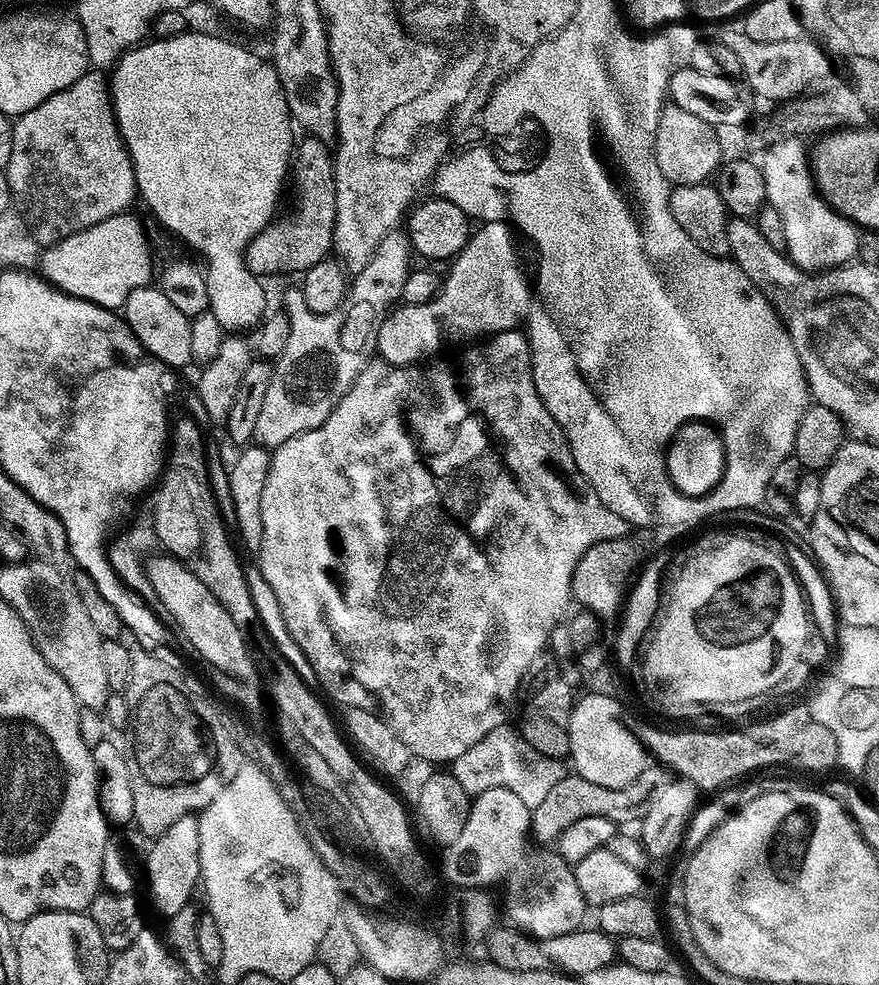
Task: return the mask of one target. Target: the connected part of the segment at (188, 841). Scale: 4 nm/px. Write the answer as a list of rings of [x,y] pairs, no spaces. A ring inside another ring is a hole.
[[[195,815],[183,816],[165,832],[151,841],[152,849],[146,852],[146,880],[148,876],[148,896],[152,899],[152,908],[167,918],[178,914],[193,903],[192,891],[197,891],[200,879],[200,859],[198,858],[198,826]]]

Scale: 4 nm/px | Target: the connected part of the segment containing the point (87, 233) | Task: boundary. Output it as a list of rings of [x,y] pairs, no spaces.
[[[133,214],[106,218],[106,222],[98,222],[94,226],[86,226],[86,230],[78,230],[57,244],[47,245],[38,257],[38,272],[48,283],[71,296],[94,302],[103,308],[123,309],[126,298],[134,294],[134,290],[147,288],[153,283],[152,248],[148,245],[148,236],[144,233],[144,224]]]

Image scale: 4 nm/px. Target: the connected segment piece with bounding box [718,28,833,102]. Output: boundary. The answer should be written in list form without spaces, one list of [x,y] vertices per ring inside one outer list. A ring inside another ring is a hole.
[[[728,28],[724,33],[719,33],[718,39],[730,46],[738,62],[742,62],[740,76],[743,83],[764,100],[783,102],[803,96],[809,90],[823,85],[833,75],[832,64],[828,61],[829,53],[823,47],[812,48],[813,41],[808,38],[790,42],[754,42],[754,38],[747,36],[743,30],[736,29],[735,32]]]

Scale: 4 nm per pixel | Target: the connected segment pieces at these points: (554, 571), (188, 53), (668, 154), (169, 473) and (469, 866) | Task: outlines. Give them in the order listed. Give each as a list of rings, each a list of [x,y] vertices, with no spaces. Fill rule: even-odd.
[[[520,330],[500,332],[497,336],[487,337],[473,348],[476,349],[469,354],[468,361],[464,364],[465,388],[456,381],[456,376],[448,364],[440,364],[437,368],[428,369],[424,369],[424,366],[399,368],[393,364],[387,364],[382,359],[373,359],[364,367],[362,374],[358,374],[358,378],[350,386],[350,390],[343,399],[337,402],[330,418],[326,418],[326,422],[322,426],[298,434],[274,449],[271,453],[270,470],[266,474],[266,484],[262,486],[262,542],[258,549],[258,555],[260,555],[258,566],[262,570],[262,578],[266,578],[266,582],[270,582],[270,590],[274,590],[274,598],[278,598],[278,606],[282,606],[282,618],[286,622],[286,630],[290,630],[290,638],[294,638],[294,642],[298,642],[298,650],[302,650],[302,654],[306,654],[310,666],[314,666],[314,674],[319,687],[324,687],[338,703],[344,704],[343,706],[348,708],[375,709],[392,727],[394,734],[398,734],[398,738],[402,738],[402,742],[406,742],[409,753],[413,757],[421,756],[422,759],[436,764],[432,766],[444,766],[456,760],[458,754],[466,754],[466,750],[470,750],[470,746],[474,746],[474,742],[486,738],[486,734],[490,734],[490,730],[501,727],[507,721],[504,719],[508,716],[508,707],[511,704],[513,707],[514,701],[517,699],[520,683],[530,662],[534,662],[534,658],[538,658],[545,651],[553,630],[565,619],[564,611],[567,610],[568,604],[573,603],[572,575],[582,554],[586,554],[586,550],[590,550],[590,546],[598,546],[598,542],[610,542],[614,538],[627,536],[630,532],[626,518],[618,518],[618,514],[614,514],[614,510],[610,510],[602,502],[602,498],[598,498],[598,494],[594,494],[594,486],[590,486],[588,479],[576,469],[568,439],[564,437],[564,429],[558,426],[558,422],[554,422],[550,410],[546,410],[546,406],[532,381],[532,351],[528,345],[527,335]],[[404,400],[416,400],[408,408],[408,420],[404,420]]]
[[[189,30],[178,34],[174,38],[155,38],[147,42],[141,42],[121,54],[110,72],[110,91],[112,93],[112,109],[116,115],[116,125],[120,128],[120,136],[124,139],[124,145],[128,147],[128,153],[134,166],[134,178],[136,179],[136,191],[139,199],[144,199],[144,204],[156,215],[156,220],[164,228],[169,228],[180,240],[185,240],[202,261],[204,281],[206,282],[206,294],[208,295],[207,311],[218,318],[218,326],[222,326],[225,333],[244,334],[255,329],[263,320],[265,312],[269,311],[268,296],[264,293],[261,277],[255,276],[244,261],[244,252],[248,249],[251,240],[260,233],[263,228],[273,223],[277,215],[276,203],[280,200],[280,191],[290,176],[290,157],[294,152],[294,139],[292,140],[292,128],[294,121],[286,94],[282,90],[282,82],[278,78],[276,68],[267,59],[264,60],[256,52],[235,44],[232,40],[223,40],[220,36],[211,36],[208,32],[195,32]]]
[[[665,103],[664,113],[658,122],[654,154],[658,170],[668,179],[669,185],[703,184],[719,169],[722,163],[720,140],[713,125],[702,122],[702,118],[682,110],[682,106]],[[709,175],[709,176],[708,176]]]
[[[194,419],[191,424],[184,424],[184,440],[180,444],[170,444],[166,452],[166,467],[155,485],[160,490],[160,496],[156,496],[156,520],[168,520],[168,516],[184,516],[184,528],[160,528],[160,536],[176,548],[176,552],[184,552],[184,557],[180,563],[185,568],[189,568],[199,580],[208,580],[212,588],[216,588],[214,598],[222,602],[222,606],[230,614],[230,618],[240,620],[244,628],[252,628],[252,608],[254,598],[250,594],[248,577],[245,565],[240,565],[240,560],[236,557],[236,552],[232,549],[232,544],[228,541],[228,532],[224,529],[224,524],[220,521],[220,512],[216,509],[216,500],[212,497],[212,492],[208,489],[208,452],[204,449],[204,436],[200,433],[201,425]]]
[[[495,788],[494,790],[486,790],[482,794],[478,794],[469,803],[468,817],[466,818],[466,826],[462,826],[462,834],[458,834],[458,839],[454,843],[447,845],[446,851],[448,852],[444,856],[444,876],[452,883],[452,886],[456,888],[487,888],[491,889],[492,884],[500,884],[503,880],[508,880],[508,897],[502,900],[502,916],[504,916],[509,925],[515,928],[517,932],[524,932],[528,936],[534,938],[558,938],[558,934],[570,934],[577,931],[585,923],[584,911],[586,911],[586,905],[582,898],[582,890],[578,890],[578,878],[574,871],[573,865],[566,863],[565,860],[560,857],[559,854],[551,854],[547,856],[547,851],[536,850],[540,852],[528,853],[528,840],[530,844],[530,833],[532,830],[532,814],[526,806],[526,802],[521,802],[517,796],[510,790],[505,788]]]

